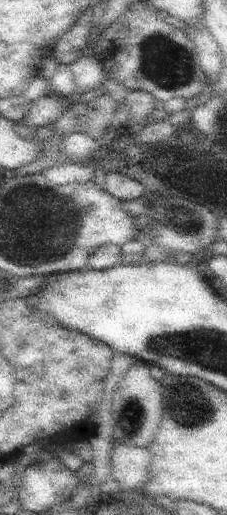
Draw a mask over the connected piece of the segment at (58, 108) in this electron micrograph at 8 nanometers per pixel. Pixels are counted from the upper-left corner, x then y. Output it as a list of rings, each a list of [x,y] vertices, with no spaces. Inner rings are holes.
[[[51,91],[49,96],[45,96],[39,101],[33,101],[33,107],[29,110],[29,114],[23,122],[36,129],[50,123],[54,124],[59,118],[63,117],[67,108],[73,104],[74,102],[71,101],[70,96],[65,97]]]

